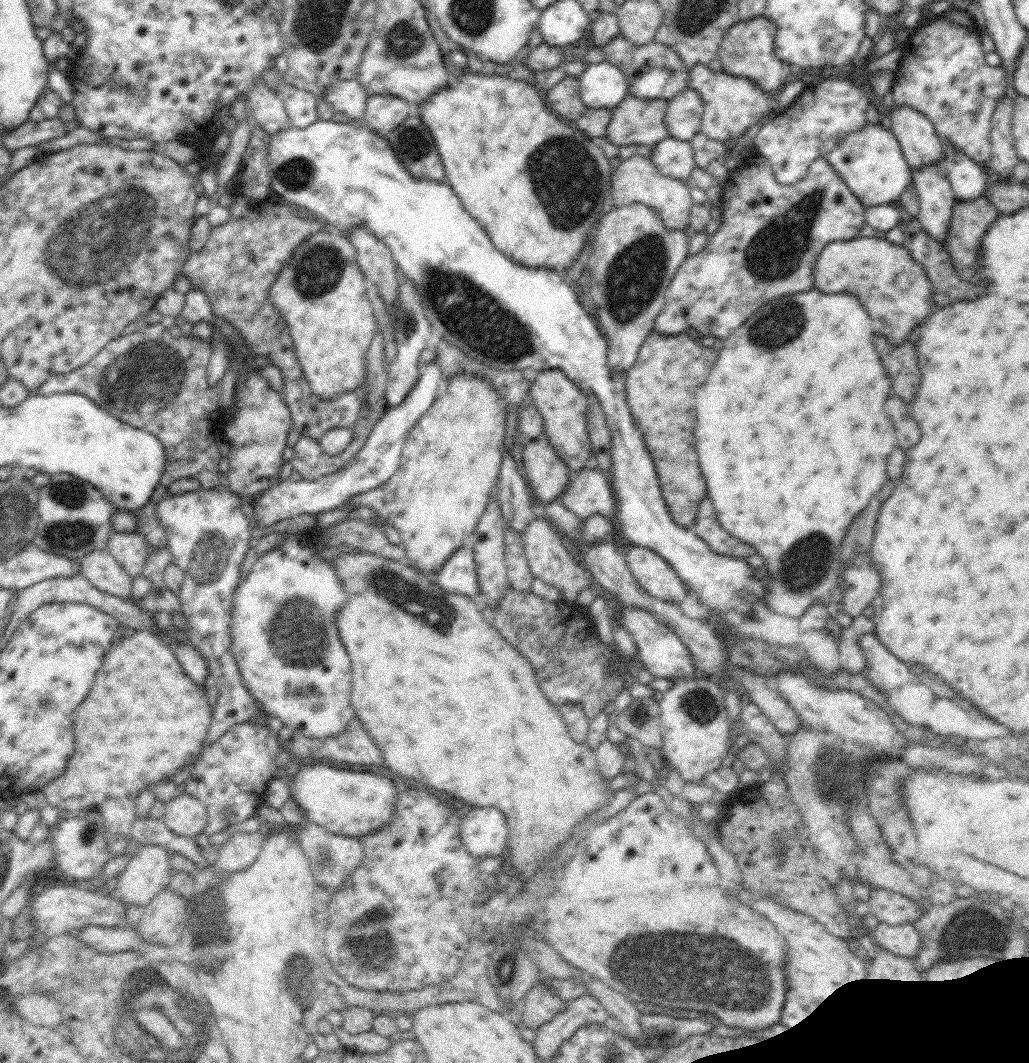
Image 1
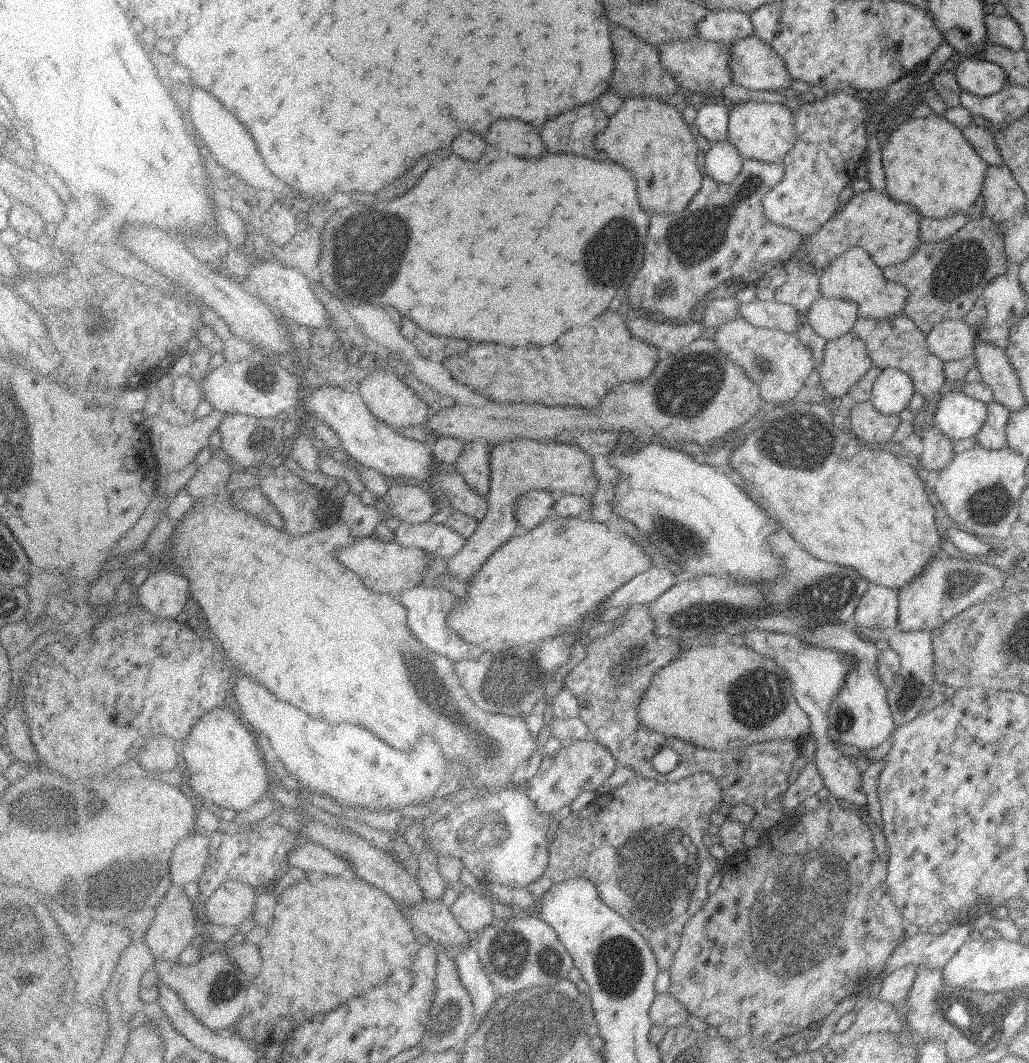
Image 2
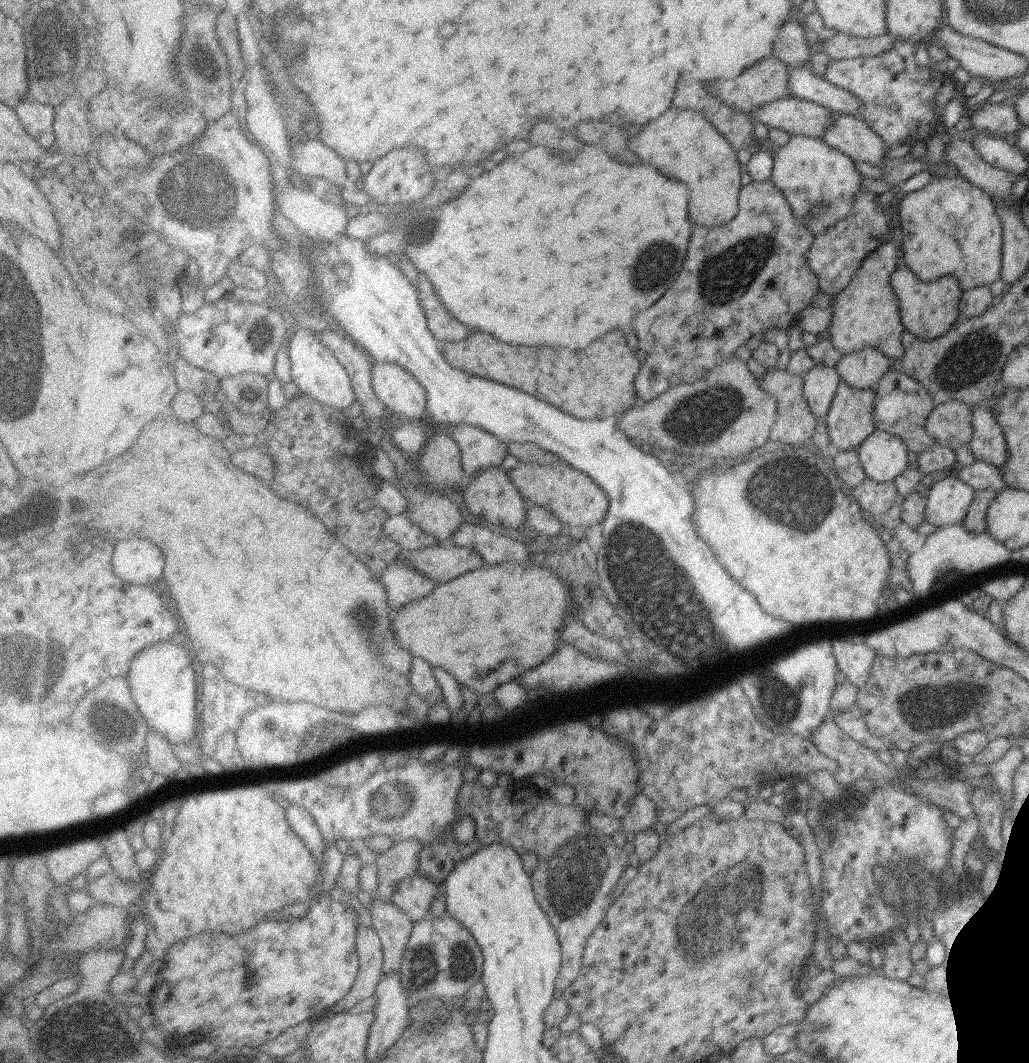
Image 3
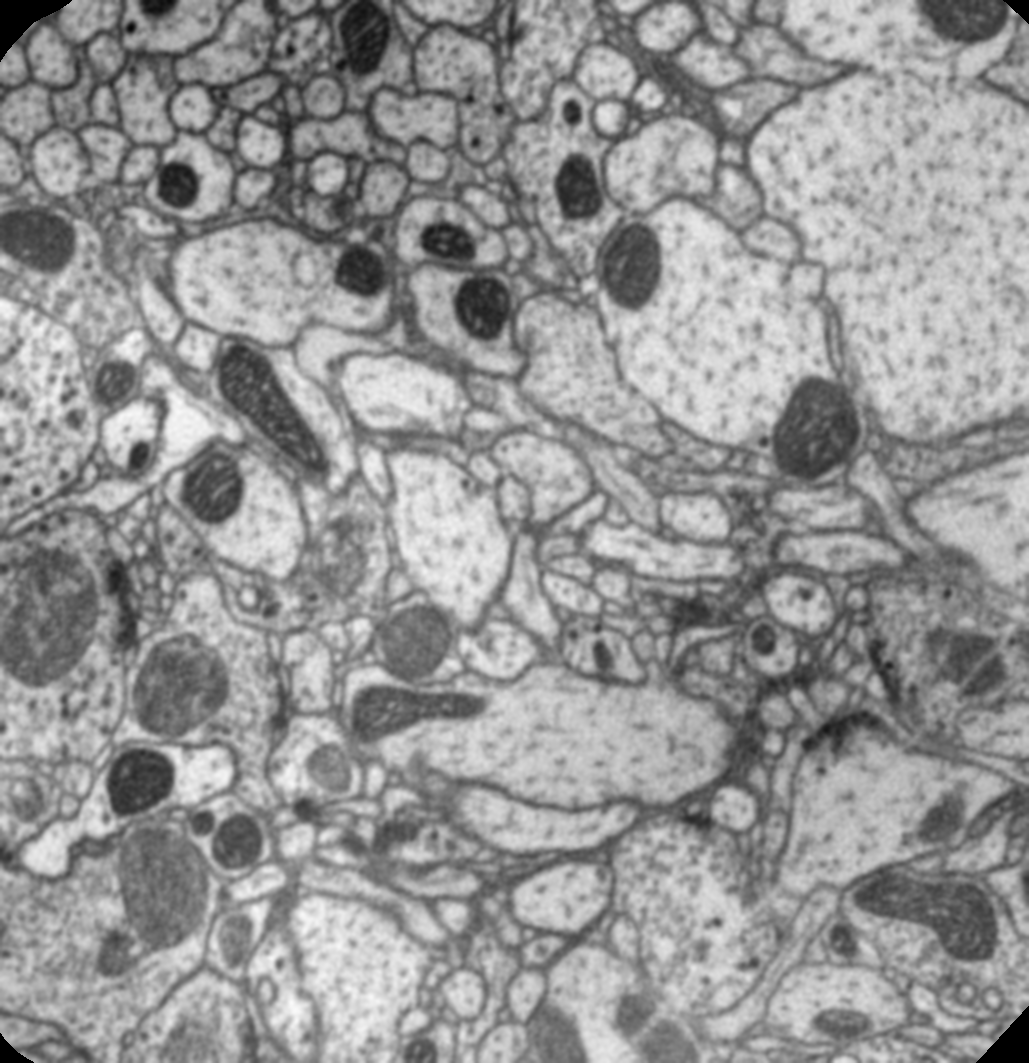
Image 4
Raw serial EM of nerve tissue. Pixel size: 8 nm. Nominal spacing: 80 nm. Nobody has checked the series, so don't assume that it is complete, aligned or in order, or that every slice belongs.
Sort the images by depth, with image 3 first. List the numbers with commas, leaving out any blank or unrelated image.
3, 1, 2, 4

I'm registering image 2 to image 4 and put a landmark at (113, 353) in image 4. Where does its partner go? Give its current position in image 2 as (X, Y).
(930, 671)

